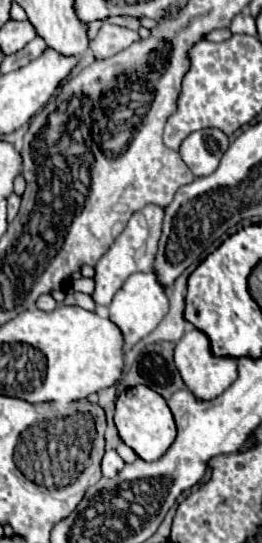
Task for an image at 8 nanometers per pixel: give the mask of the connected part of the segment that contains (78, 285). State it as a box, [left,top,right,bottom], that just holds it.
[65,277,95,295]

